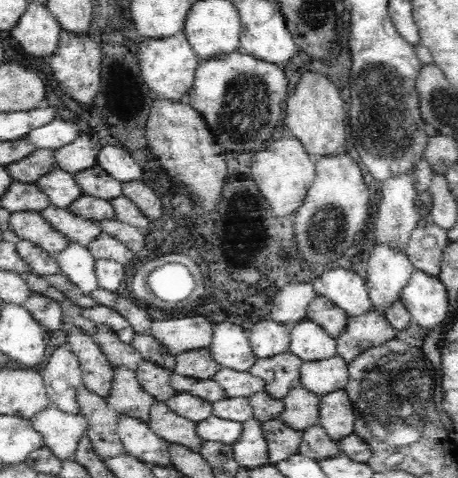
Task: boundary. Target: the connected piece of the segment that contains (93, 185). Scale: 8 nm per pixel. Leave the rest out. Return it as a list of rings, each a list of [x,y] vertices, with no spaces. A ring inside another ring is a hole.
[[[95,165],[89,169],[74,174],[82,195],[89,195],[99,199],[112,200],[123,195],[123,183],[113,179],[104,169]]]

